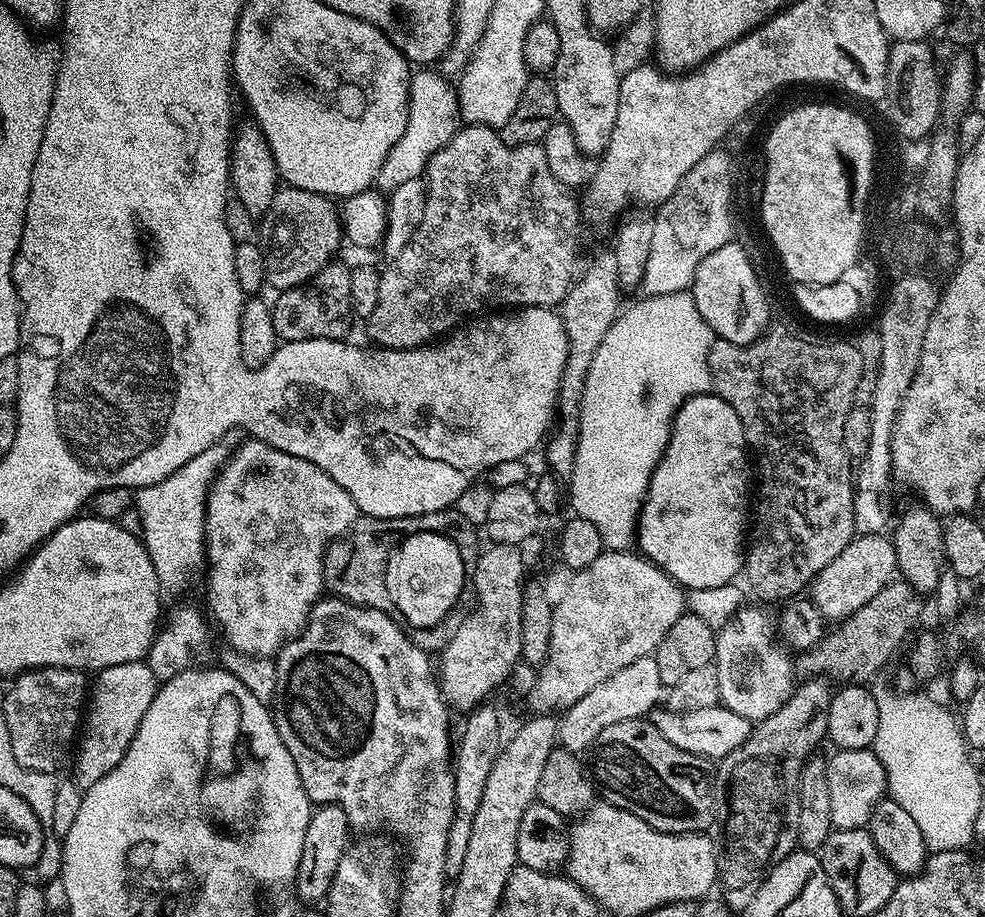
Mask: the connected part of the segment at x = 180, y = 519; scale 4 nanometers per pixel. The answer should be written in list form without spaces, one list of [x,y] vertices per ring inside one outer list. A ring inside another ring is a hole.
[[[221,442],[210,446],[210,450],[202,450],[198,458],[190,458],[186,466],[178,466],[178,470],[170,474],[170,478],[162,478],[162,482],[154,482],[154,486],[139,489],[134,496],[134,507],[128,508],[126,514],[122,514],[119,518],[118,523],[122,527],[142,537],[150,554],[150,562],[154,562],[154,570],[158,574],[161,589],[182,587],[199,568],[201,571],[205,567],[204,519],[208,513],[208,492],[212,488],[212,481],[220,473],[220,467],[230,455],[230,448],[226,445],[227,443]]]

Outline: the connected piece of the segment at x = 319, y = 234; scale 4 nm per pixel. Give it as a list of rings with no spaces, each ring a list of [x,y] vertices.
[[[281,187],[274,194],[274,202],[265,210],[262,223],[258,228],[258,236],[262,241],[264,253],[264,279],[272,283],[276,290],[293,288],[305,284],[311,276],[318,274],[328,264],[337,259],[336,251],[342,243],[341,209],[327,196],[319,196],[316,192],[304,192],[301,188]]]

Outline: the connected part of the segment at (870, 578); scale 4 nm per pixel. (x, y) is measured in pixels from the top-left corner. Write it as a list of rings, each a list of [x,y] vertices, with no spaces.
[[[879,532],[857,535],[846,550],[842,550],[842,554],[838,554],[838,558],[834,558],[834,562],[830,562],[830,566],[826,566],[826,570],[819,572],[812,581],[810,599],[825,621],[839,622],[850,618],[854,610],[862,610],[862,606],[866,606],[882,586],[889,584],[897,572],[896,545],[887,535]]]

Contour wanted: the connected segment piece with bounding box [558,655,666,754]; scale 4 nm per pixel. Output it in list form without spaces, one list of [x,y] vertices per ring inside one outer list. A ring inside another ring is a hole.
[[[654,655],[643,656],[630,666],[622,666],[615,674],[610,674],[606,682],[598,682],[590,693],[583,695],[572,706],[565,709],[558,720],[558,744],[561,749],[584,754],[595,744],[598,734],[614,722],[626,722],[647,717],[661,703],[666,687],[659,680],[658,665]]]

